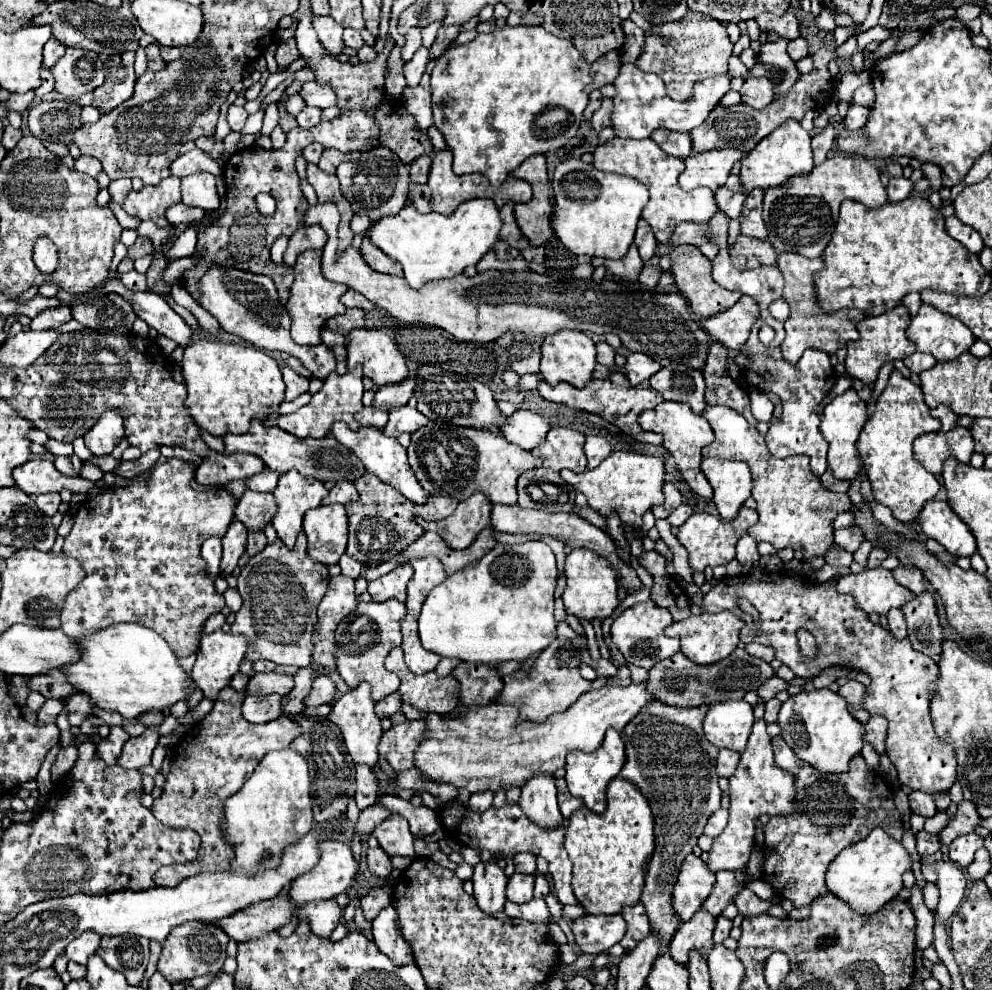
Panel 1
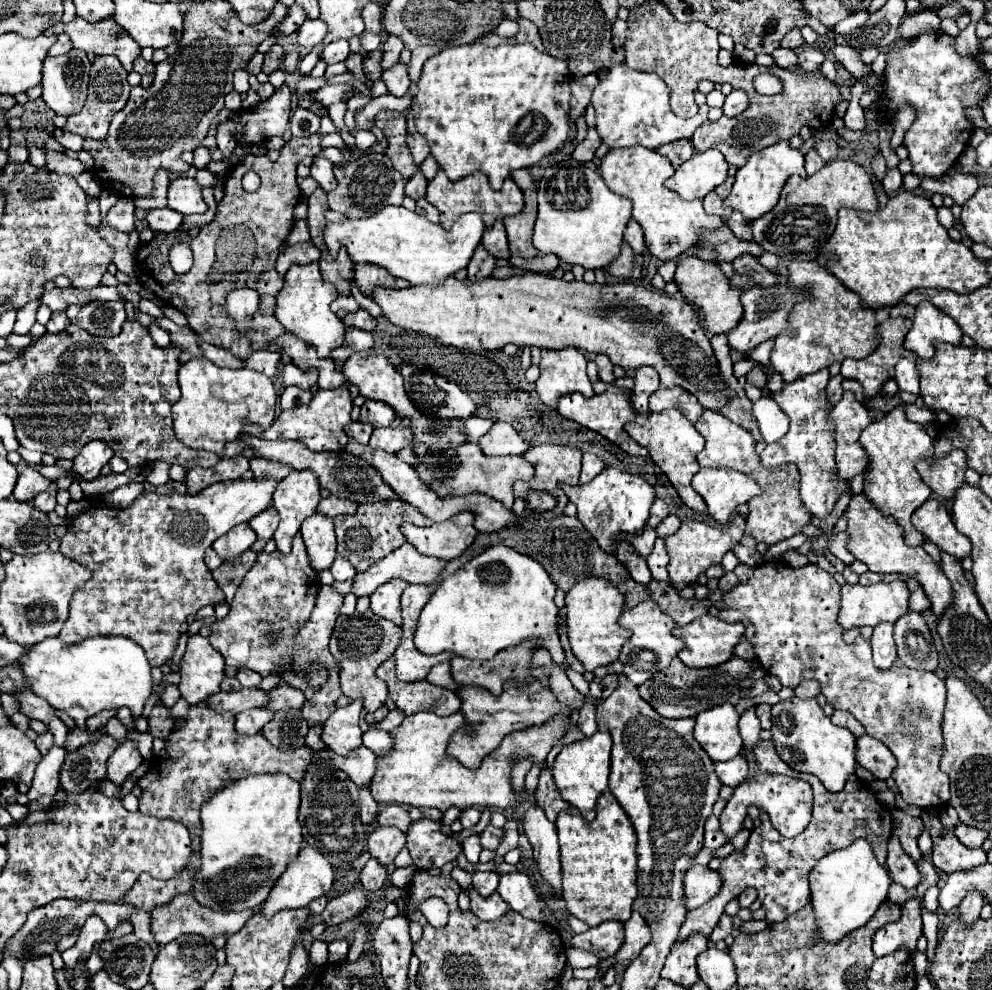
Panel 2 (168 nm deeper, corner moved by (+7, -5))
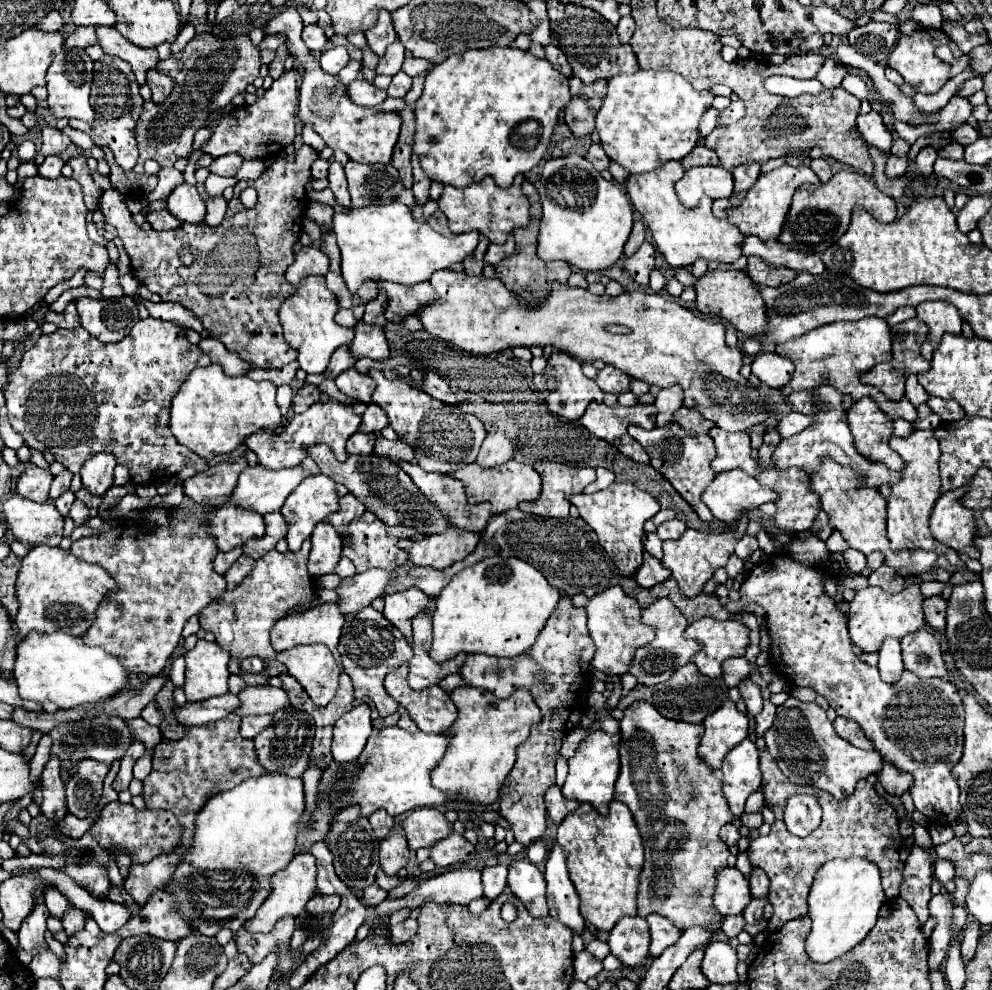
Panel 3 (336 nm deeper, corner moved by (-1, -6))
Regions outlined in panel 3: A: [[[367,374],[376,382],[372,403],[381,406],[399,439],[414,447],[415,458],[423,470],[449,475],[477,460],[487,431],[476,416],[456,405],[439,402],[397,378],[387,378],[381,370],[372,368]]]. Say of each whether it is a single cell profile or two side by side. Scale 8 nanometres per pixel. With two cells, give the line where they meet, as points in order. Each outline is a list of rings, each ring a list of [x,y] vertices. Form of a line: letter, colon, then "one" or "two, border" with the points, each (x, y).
A: one

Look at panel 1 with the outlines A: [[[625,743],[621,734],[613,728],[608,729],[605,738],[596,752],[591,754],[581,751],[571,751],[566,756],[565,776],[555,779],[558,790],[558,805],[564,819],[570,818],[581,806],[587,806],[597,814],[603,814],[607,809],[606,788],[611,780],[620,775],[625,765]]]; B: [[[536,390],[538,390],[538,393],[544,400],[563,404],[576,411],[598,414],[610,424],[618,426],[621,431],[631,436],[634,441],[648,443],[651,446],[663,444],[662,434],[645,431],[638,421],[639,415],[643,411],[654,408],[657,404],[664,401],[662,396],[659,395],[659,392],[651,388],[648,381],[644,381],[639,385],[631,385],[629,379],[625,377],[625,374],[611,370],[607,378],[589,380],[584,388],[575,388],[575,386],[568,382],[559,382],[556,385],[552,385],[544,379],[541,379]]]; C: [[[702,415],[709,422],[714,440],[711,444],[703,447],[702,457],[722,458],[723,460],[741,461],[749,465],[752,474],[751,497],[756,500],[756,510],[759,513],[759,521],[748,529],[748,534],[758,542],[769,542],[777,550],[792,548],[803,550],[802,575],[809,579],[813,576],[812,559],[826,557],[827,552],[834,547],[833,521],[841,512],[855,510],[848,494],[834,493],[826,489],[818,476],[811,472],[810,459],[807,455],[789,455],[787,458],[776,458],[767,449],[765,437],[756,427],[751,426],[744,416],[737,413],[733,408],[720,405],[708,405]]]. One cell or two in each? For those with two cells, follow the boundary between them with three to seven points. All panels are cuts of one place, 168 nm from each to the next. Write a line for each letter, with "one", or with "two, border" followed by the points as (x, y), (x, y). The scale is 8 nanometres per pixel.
A: two, border (564, 778), (567, 789), (584, 804)
B: one
C: one

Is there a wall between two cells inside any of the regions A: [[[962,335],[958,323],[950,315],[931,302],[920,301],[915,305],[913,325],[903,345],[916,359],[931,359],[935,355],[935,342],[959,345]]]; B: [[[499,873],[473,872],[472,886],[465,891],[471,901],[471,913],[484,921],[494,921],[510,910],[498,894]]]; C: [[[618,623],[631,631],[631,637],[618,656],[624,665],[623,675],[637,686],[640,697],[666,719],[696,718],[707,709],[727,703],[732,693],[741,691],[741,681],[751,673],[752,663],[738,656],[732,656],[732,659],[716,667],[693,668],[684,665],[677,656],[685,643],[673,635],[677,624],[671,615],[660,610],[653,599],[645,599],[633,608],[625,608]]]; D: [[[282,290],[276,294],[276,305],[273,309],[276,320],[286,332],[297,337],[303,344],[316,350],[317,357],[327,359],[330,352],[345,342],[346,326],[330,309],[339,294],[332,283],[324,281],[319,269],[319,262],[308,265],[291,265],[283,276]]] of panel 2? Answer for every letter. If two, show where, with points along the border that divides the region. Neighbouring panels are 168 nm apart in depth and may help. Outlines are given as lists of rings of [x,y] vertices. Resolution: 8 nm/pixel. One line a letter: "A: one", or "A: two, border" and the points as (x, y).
A: one
B: two, border (472, 886), (483, 896), (488, 896), (494, 891), (496, 892)
C: two, border (676, 655), (666, 668), (656, 672), (637, 686)
D: one

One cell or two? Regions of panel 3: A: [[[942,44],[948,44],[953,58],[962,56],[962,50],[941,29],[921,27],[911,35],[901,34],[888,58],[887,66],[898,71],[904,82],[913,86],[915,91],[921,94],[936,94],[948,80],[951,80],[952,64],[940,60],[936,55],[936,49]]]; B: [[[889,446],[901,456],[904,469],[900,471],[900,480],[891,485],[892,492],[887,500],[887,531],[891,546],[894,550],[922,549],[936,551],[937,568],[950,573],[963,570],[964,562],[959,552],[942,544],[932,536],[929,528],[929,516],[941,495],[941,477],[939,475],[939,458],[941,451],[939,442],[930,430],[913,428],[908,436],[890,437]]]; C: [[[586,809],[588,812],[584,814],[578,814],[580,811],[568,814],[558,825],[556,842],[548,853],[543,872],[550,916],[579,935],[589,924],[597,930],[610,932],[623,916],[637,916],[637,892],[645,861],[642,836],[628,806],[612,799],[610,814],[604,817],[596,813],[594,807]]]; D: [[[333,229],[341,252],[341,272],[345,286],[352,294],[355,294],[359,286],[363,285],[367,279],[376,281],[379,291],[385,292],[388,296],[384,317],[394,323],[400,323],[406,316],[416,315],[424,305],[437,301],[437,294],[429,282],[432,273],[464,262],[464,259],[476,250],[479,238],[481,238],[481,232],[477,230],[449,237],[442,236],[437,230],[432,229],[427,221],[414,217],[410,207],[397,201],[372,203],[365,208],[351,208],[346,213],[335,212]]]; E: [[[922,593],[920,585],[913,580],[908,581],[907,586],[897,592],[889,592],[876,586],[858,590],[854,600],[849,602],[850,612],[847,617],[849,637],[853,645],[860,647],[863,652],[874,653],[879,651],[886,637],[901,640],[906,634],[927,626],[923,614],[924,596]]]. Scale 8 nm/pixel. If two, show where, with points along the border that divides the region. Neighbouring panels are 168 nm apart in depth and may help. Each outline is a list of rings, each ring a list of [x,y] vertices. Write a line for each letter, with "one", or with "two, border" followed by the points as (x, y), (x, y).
A: one
B: one
C: two, border (556, 840), (564, 851), (569, 879), (578, 896), (578, 909), (587, 924)
D: two, border (376, 281), (388, 280), (405, 284), (428, 281)
E: one

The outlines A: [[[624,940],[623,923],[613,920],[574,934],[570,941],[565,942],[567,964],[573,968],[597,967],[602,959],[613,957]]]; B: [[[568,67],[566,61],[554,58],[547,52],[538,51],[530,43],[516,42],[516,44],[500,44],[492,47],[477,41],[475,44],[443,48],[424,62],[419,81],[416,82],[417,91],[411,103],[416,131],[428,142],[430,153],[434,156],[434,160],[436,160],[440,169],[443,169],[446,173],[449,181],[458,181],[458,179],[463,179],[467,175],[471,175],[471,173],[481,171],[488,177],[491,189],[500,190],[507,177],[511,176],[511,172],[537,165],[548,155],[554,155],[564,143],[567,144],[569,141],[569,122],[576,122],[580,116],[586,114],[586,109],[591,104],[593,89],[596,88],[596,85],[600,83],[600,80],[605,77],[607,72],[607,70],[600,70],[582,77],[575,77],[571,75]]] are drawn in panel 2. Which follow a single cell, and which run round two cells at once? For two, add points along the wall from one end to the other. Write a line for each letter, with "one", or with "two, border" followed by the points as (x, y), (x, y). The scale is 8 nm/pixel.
A: two, border (567, 948), (570, 946), (584, 948), (593, 952), (601, 959)
B: two, border (575, 77), (569, 85), (570, 97), (567, 110), (569, 121)

